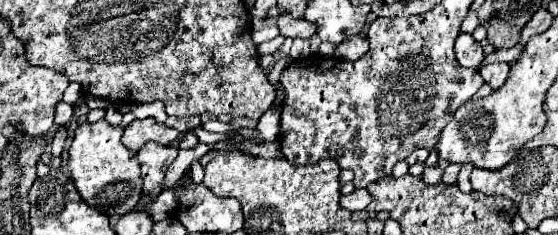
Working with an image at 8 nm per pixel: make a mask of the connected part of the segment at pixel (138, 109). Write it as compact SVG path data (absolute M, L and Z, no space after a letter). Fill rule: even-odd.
M154 101L150 105L132 105L130 109L136 117L154 117L158 123L164 123L168 119L162 101Z

